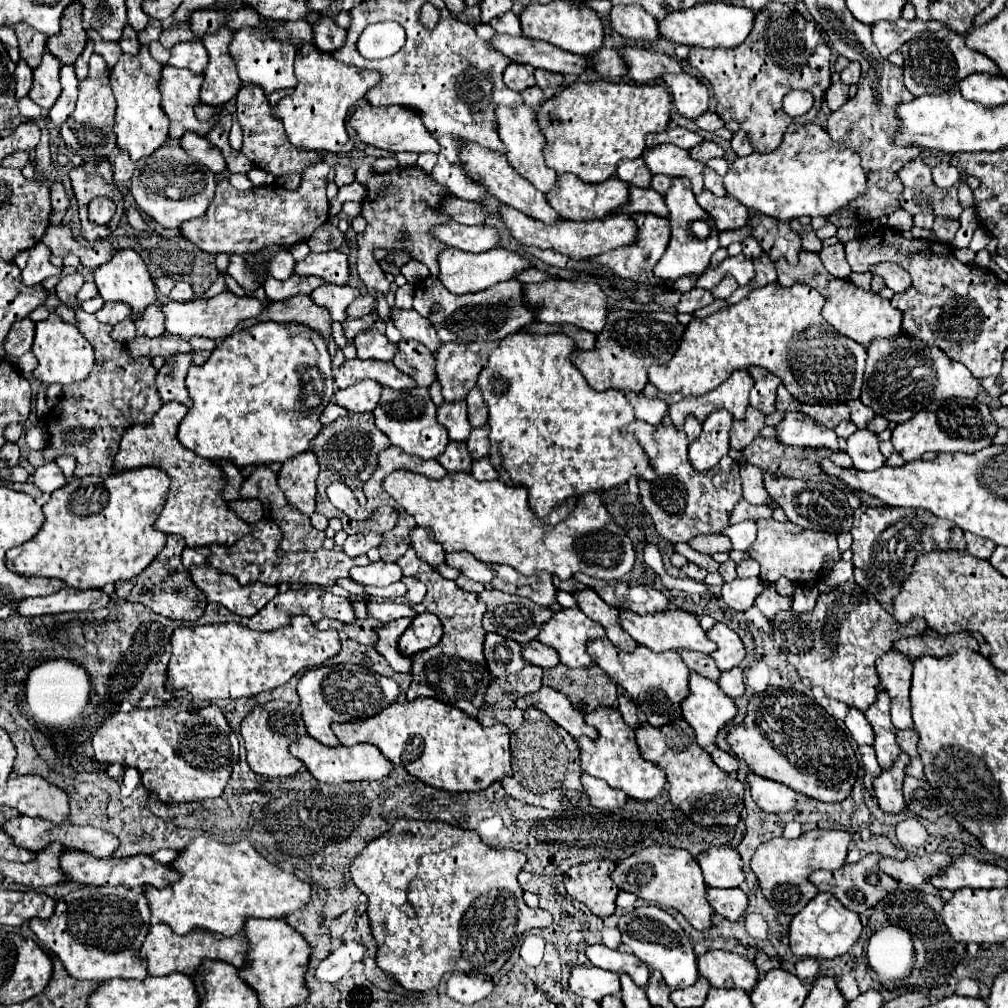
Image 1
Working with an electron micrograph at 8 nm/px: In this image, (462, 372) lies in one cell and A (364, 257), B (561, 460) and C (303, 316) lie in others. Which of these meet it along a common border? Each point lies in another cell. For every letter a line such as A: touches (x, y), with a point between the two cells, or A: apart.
A: apart
B: touches (479, 372)
C: apart

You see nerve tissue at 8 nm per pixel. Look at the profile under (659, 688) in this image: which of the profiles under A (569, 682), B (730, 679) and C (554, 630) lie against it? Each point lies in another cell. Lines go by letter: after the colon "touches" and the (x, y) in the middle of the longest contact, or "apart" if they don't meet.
A: touches (606, 673)
B: apart
C: touches (588, 651)

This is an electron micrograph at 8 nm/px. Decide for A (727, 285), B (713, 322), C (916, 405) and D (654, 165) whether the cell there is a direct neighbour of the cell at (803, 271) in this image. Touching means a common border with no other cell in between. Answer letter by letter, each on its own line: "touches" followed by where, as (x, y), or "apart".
A: apart
B: touches (821, 310)
C: touches (884, 338)
D: apart

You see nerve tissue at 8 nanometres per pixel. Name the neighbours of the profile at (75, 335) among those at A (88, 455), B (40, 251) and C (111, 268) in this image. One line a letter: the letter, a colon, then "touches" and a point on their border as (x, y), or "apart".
A: touches (93, 353)
B: apart
C: apart

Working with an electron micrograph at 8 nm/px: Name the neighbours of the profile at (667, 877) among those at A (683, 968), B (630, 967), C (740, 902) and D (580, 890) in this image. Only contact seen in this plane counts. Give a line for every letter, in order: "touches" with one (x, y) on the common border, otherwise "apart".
A: touches (660, 906)
B: apart
C: touches (707, 900)
D: touches (611, 878)

